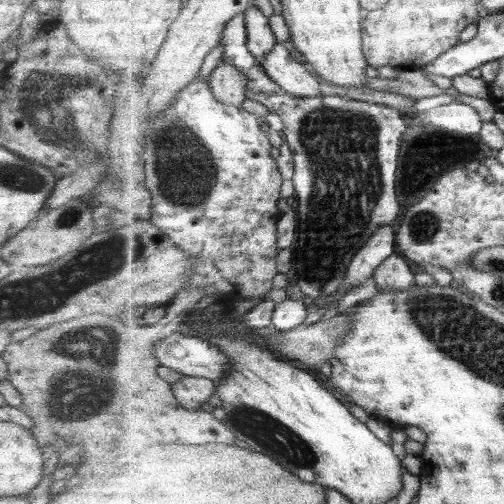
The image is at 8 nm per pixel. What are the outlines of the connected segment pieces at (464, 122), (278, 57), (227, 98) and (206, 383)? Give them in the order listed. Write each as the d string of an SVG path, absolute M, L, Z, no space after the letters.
M459 101L433 107L426 112L413 110L410 113L415 122L419 118L422 124L423 122L427 124L427 127L433 126L436 130L446 130L459 135L479 135L485 124L477 110Z
M279 42L265 57L263 68L271 80L297 98L317 98L323 94L319 78L311 72L308 64L297 62Z
M224 60L210 74L211 88L214 95L225 104L241 105L247 99L247 84L249 79Z
M187 376L175 384L172 389L176 399L189 410L207 407L209 398L217 392L217 384L201 376Z

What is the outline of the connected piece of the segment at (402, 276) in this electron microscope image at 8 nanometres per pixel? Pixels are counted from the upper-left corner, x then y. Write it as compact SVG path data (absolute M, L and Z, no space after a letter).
M396 252L375 271L373 278L378 290L405 291L414 284L415 272L411 270L407 258Z

